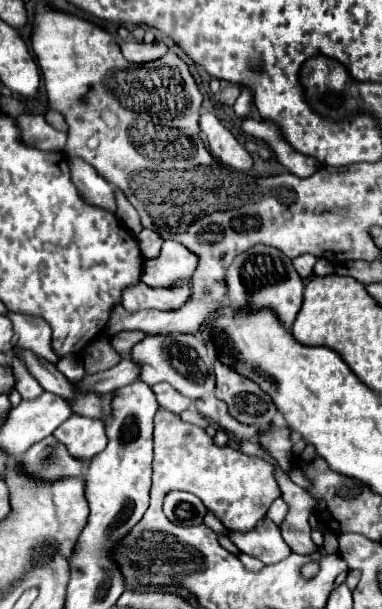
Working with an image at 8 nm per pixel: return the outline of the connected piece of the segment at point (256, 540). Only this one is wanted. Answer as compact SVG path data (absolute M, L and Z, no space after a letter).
M267 517L261 519L251 531L247 533L239 533L239 531L231 531L229 539L233 541L233 545L241 551L247 553L251 557L261 559L265 565L269 563L279 563L285 557L289 557L291 549L289 545L283 541L281 531L277 529L277 525L273 525Z

